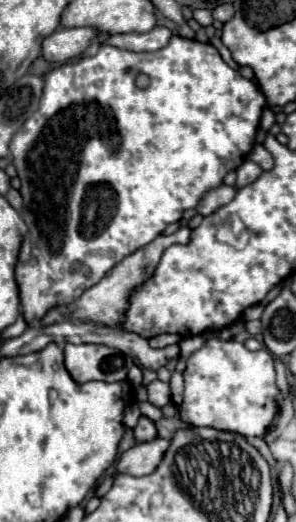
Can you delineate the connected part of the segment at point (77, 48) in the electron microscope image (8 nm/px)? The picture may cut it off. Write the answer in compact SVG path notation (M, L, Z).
M77 27L77 29L59 29L43 41L43 57L51 63L65 63L85 53L91 41L97 37L97 29L93 27Z

